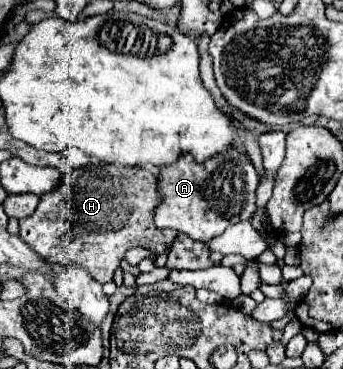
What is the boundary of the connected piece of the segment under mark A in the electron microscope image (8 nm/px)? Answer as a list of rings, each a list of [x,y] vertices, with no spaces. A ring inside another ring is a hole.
[[[225,151],[215,159],[199,165],[191,155],[181,155],[179,163],[163,167],[159,187],[163,203],[155,209],[155,225],[159,229],[175,229],[187,233],[195,241],[211,241],[233,223],[251,219],[255,213],[255,191],[259,175],[241,151]]]

